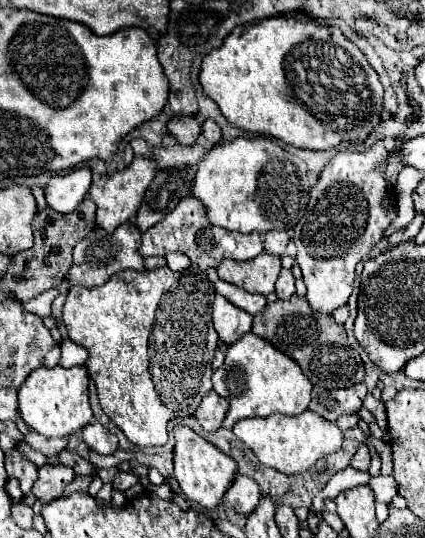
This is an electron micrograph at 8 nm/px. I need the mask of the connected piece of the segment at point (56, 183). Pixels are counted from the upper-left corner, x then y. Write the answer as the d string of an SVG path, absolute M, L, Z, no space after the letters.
M77 168L67 174L53 176L45 186L47 204L61 214L75 210L81 204L81 200L87 196L91 180L93 180L91 168Z

